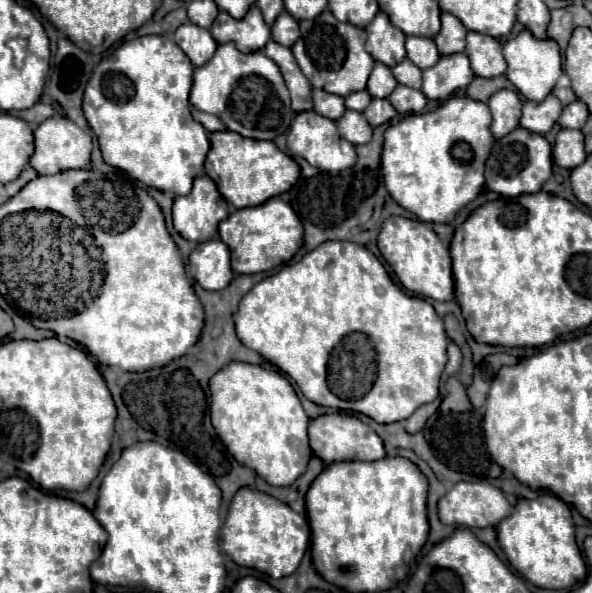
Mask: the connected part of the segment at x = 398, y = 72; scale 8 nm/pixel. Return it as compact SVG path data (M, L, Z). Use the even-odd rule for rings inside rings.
M408 59L400 61L392 69L392 73L394 73L396 81L402 83L402 85L408 85L412 89L420 89L422 87L422 71L416 65L412 65L412 61L408 61Z

